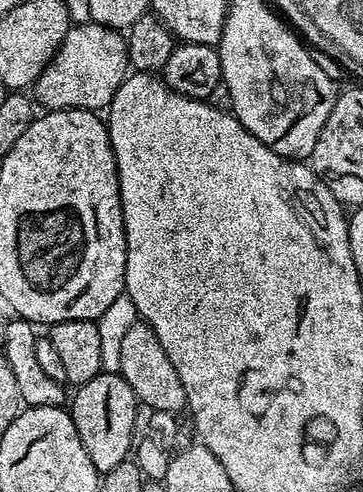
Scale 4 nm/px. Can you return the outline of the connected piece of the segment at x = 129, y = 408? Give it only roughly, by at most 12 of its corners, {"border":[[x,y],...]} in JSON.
{"border":[[101,371],[70,397],[72,422],[97,473],[129,460],[138,404]]}

